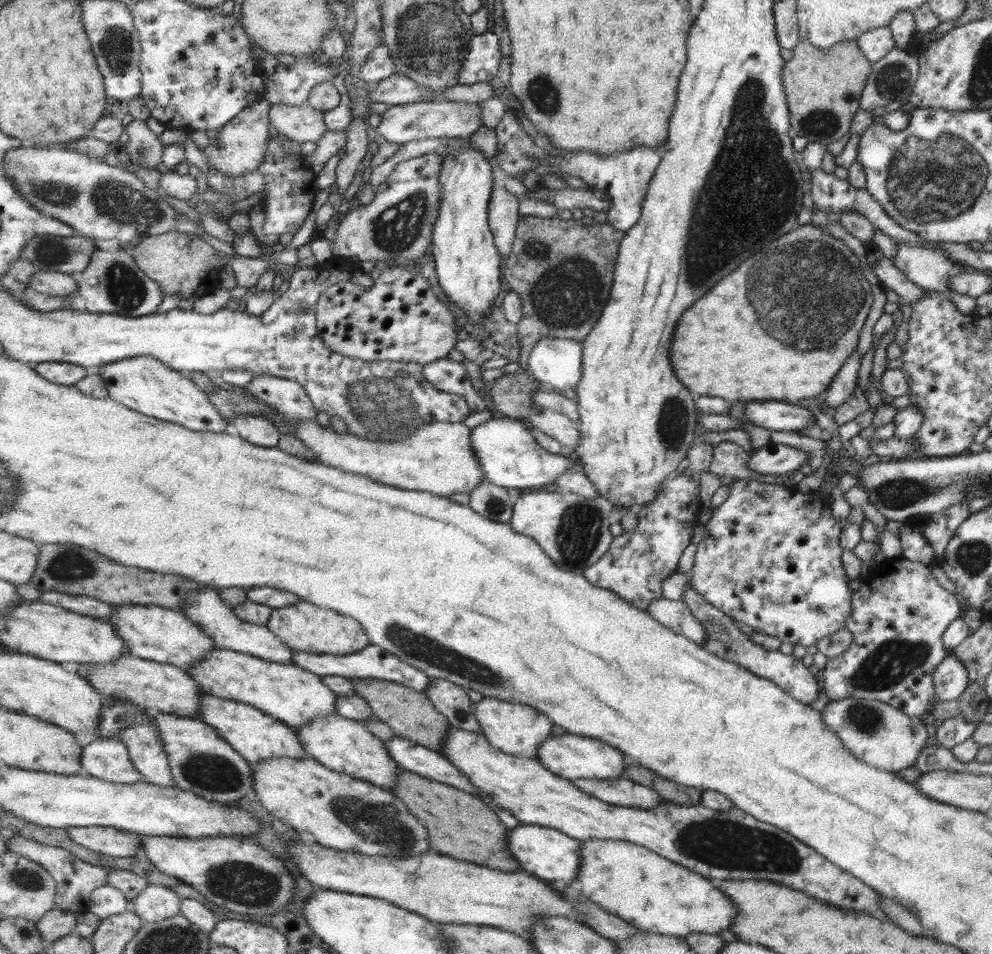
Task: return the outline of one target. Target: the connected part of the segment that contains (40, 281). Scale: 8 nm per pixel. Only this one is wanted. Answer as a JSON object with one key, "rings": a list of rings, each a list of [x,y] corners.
{"rings":[[[37,271],[27,288],[53,296],[71,297],[79,292],[75,275],[62,272]]]}

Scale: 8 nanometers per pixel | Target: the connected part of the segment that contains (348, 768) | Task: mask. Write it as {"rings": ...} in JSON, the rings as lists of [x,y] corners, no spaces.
{"rings":[[[335,713],[298,729],[302,743],[311,758],[337,772],[345,772],[351,776],[371,781],[387,790],[393,790],[400,781],[398,776],[404,768],[391,757],[383,739],[375,736],[365,722],[353,720]]]}

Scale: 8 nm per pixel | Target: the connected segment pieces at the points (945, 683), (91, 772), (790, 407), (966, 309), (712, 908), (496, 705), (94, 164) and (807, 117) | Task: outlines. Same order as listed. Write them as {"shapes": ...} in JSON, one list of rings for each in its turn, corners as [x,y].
{"shapes":[[[[946,656],[934,668],[932,674],[934,700],[955,700],[964,692],[967,681],[963,664],[954,656]]],[[[97,738],[84,746],[83,774],[116,784],[146,781],[131,761],[130,749],[119,738]]],[[[776,400],[745,401],[744,418],[755,426],[781,432],[801,430],[814,424],[815,417],[799,404]]],[[[895,243],[895,255],[890,261],[893,263],[895,268],[898,268],[902,272],[907,280],[909,280],[912,284],[915,284],[915,287],[921,288],[924,291],[933,290],[944,294],[955,305],[955,308],[963,314],[968,314],[974,310],[974,298],[957,294],[947,288],[949,279],[964,270],[968,270],[967,266],[963,263],[952,261],[951,259],[948,260],[946,254],[941,249],[936,249],[935,247],[930,247],[929,245]]],[[[620,840],[582,841],[582,868],[578,886],[582,894],[649,933],[686,938],[691,933],[715,935],[733,924],[735,908],[700,873],[677,864],[650,848]]],[[[484,697],[476,702],[474,711],[481,721],[482,734],[491,741],[491,744],[511,755],[538,759],[538,746],[552,736],[553,721],[540,709],[533,708],[531,705]]],[[[53,146],[52,148],[17,148],[17,150],[11,150],[7,152],[6,158],[6,172],[10,173],[10,176],[14,176],[15,184],[18,184],[18,192],[22,193],[22,196],[26,197],[31,204],[34,204],[35,208],[38,208],[41,212],[45,212],[47,216],[58,217],[65,224],[71,225],[73,228],[78,229],[79,234],[87,236],[89,238],[95,238],[100,241],[111,240],[114,238],[121,246],[132,244],[134,245],[139,239],[144,237],[150,237],[155,235],[162,235],[166,232],[173,231],[175,224],[179,222],[179,218],[183,218],[183,215],[179,214],[173,206],[169,206],[169,202],[165,201],[165,196],[159,195],[156,189],[149,189],[145,186],[145,182],[139,176],[135,176],[131,170],[121,169],[121,167],[110,166],[106,164],[103,159],[97,160],[95,158],[87,157],[87,154],[81,152],[69,151],[60,146]]],[[[800,39],[791,50],[791,58],[783,64],[783,76],[781,76],[787,102],[790,137],[802,136],[807,142],[817,142],[824,148],[839,140],[848,132],[850,120],[859,108],[858,100],[870,72],[870,63],[858,50],[854,40],[841,42],[829,50],[823,50],[811,46],[807,40]]]]}

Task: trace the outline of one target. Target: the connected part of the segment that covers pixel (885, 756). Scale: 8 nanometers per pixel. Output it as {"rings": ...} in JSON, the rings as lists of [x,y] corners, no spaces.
{"rings":[[[851,698],[829,701],[820,715],[823,724],[835,733],[855,759],[887,772],[895,773],[913,766],[919,751],[925,746],[925,739],[932,734],[922,718],[911,718],[898,708],[877,700]]]}

